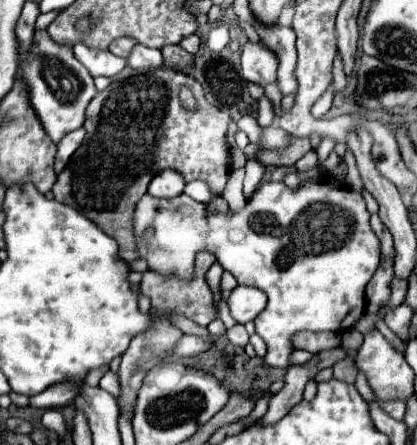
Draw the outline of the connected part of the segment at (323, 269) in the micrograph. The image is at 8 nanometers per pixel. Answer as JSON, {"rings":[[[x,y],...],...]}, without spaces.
{"rings":[[[326,175],[304,181],[296,189],[286,187],[282,181],[264,183],[256,189],[246,207],[240,213],[232,213],[232,217],[226,213],[208,215],[206,205],[188,195],[156,199],[146,193],[138,201],[134,213],[134,235],[140,257],[146,259],[148,267],[154,271],[164,275],[176,273],[182,279],[190,279],[194,273],[194,255],[198,251],[210,251],[216,255],[218,263],[236,277],[238,285],[262,289],[268,295],[268,305],[254,319],[254,325],[256,333],[268,345],[268,355],[264,361],[270,367],[282,369],[292,365],[290,355],[296,349],[292,337],[298,331],[344,333],[354,329],[354,323],[358,323],[358,319],[364,315],[366,285],[380,263],[380,241],[378,237],[374,239],[374,231],[370,229],[370,213],[362,195],[346,185],[332,183],[332,179]]]}

